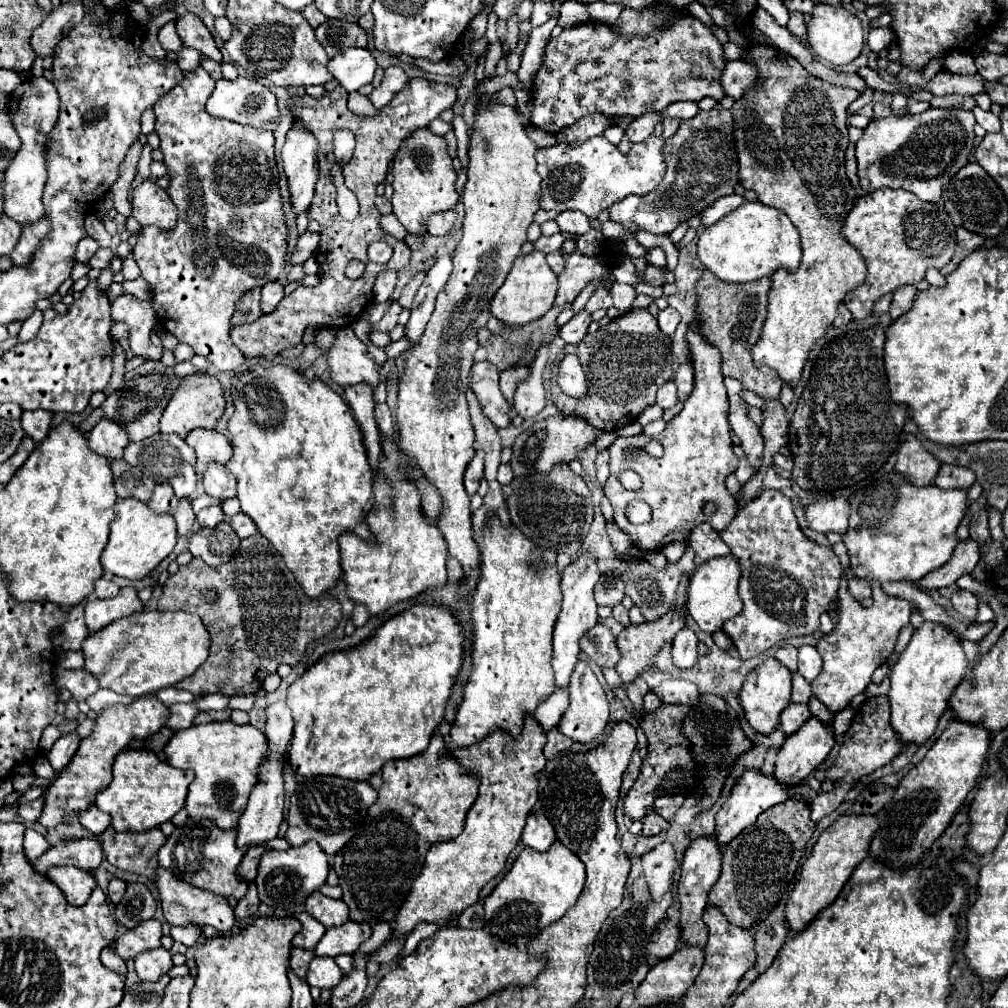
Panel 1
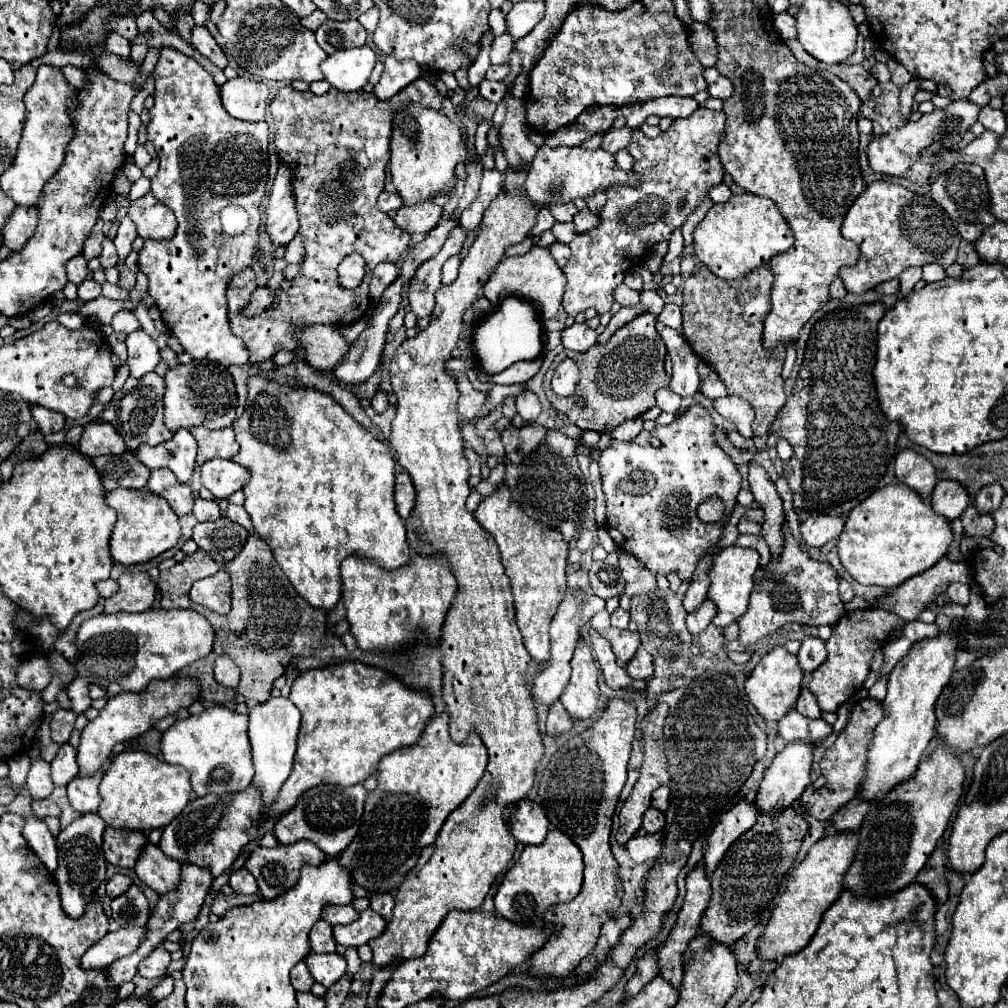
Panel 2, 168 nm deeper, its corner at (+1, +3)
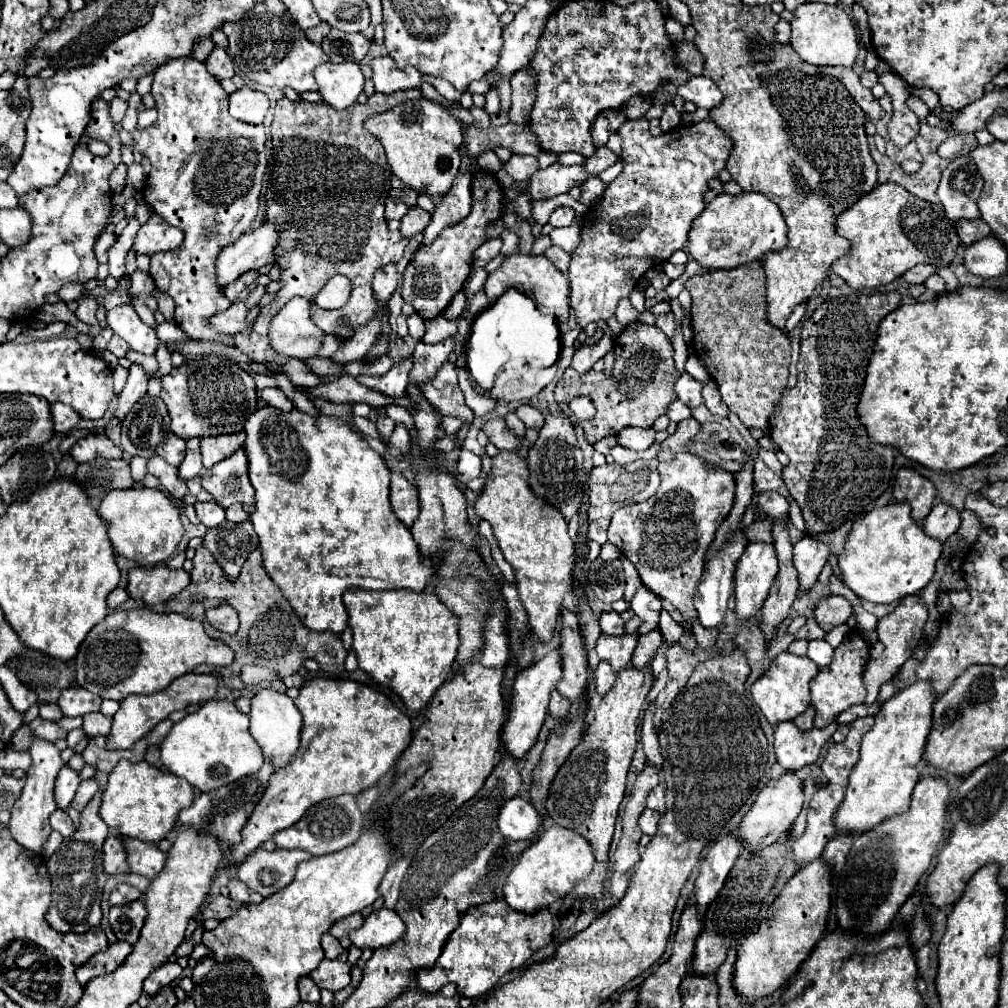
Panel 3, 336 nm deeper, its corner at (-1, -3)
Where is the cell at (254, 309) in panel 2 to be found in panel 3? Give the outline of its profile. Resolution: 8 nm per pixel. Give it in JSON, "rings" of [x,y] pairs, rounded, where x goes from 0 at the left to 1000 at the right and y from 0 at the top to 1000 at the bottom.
{"rings":[[[230,301],[224,309],[218,309],[208,314],[208,324],[214,330],[236,332],[244,324],[244,313],[246,313],[246,307],[242,301]]]}

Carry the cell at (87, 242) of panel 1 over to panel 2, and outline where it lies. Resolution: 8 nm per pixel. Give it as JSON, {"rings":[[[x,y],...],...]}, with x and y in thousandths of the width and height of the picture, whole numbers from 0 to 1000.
{"rings":[[[83,253],[71,255],[71,257],[67,259],[67,263],[65,263],[65,271],[67,271],[67,279],[71,279],[71,281],[75,281],[75,283],[77,283],[79,279],[83,279],[85,273],[87,273],[87,265],[85,265]]]}

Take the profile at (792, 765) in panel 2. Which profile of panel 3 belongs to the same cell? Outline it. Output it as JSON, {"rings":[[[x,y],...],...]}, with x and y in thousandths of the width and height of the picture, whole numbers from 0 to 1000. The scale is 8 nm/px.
{"rings":[[[776,769],[772,775],[764,775],[752,789],[750,797],[744,801],[744,805],[736,811],[734,814],[734,834],[742,840],[744,846],[754,844],[756,840],[762,840],[766,836],[770,836],[774,830],[778,830],[782,826],[782,822],[786,820],[786,816],[790,814],[790,811],[794,809],[798,797],[798,787],[796,787],[796,777],[792,775],[792,771],[786,769]]]}

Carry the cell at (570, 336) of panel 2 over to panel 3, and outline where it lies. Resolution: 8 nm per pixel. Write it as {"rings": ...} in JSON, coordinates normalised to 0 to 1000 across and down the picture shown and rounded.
{"rings":[[[599,332],[591,342],[577,342],[571,350],[569,350],[569,356],[567,356],[567,366],[573,368],[573,370],[583,370],[587,368],[589,360],[593,356],[597,356],[605,346],[607,346],[609,338],[605,332]]]}

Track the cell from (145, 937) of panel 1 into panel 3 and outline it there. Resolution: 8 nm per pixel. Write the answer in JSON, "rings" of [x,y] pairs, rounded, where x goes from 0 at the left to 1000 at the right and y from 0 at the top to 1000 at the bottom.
{"rings":[[[113,936],[113,938],[107,938],[105,943],[99,943],[95,945],[91,951],[87,951],[83,957],[79,957],[75,961],[75,971],[77,975],[83,979],[91,969],[97,969],[97,967],[105,967],[105,965],[111,965],[115,963],[125,947],[131,943],[131,938],[127,936]]]}

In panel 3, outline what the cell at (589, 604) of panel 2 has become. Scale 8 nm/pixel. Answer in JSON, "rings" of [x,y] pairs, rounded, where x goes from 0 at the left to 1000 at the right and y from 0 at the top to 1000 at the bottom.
{"rings":[[[550,644],[544,648],[540,654],[532,656],[524,664],[518,664],[510,678],[508,678],[508,689],[506,689],[506,699],[504,699],[504,711],[500,717],[498,725],[498,745],[500,749],[508,749],[510,755],[518,755],[520,749],[526,745],[526,741],[534,735],[534,727],[538,723],[538,717],[544,707],[544,695],[548,684],[552,684],[552,676],[558,670],[556,662],[556,646]]]}

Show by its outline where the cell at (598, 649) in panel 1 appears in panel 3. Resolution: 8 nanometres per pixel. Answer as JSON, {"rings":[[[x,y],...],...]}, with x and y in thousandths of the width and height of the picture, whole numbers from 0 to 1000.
{"rings":[[[595,656],[595,660],[591,662],[589,674],[591,674],[591,686],[593,686],[595,689],[601,689],[601,688],[607,684],[607,678],[609,678],[609,674],[611,674],[611,668],[607,666],[607,662],[603,662],[603,658]]]}

